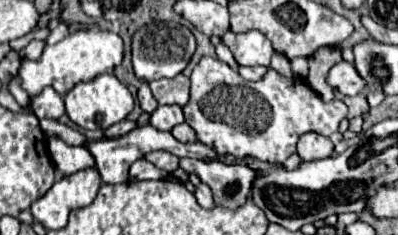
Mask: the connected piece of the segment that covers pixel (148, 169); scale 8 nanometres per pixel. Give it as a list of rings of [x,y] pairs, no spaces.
[[[138,160],[132,164],[130,168],[130,178],[132,180],[158,180],[158,178],[166,178],[168,174],[160,168],[156,168],[154,164],[150,164],[148,160]]]

